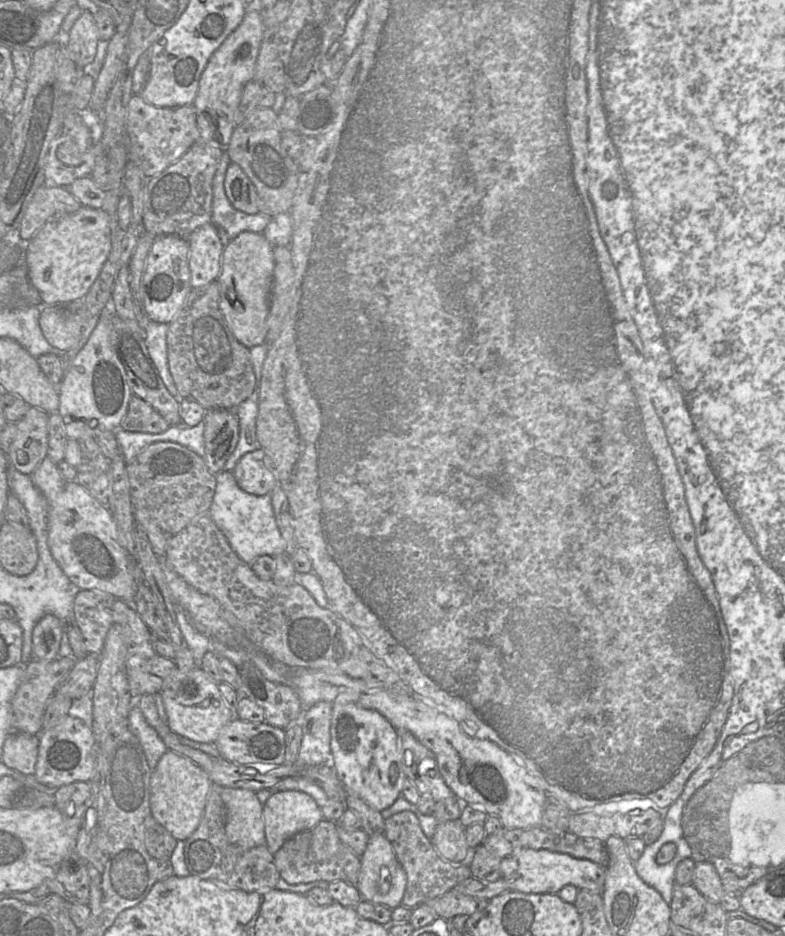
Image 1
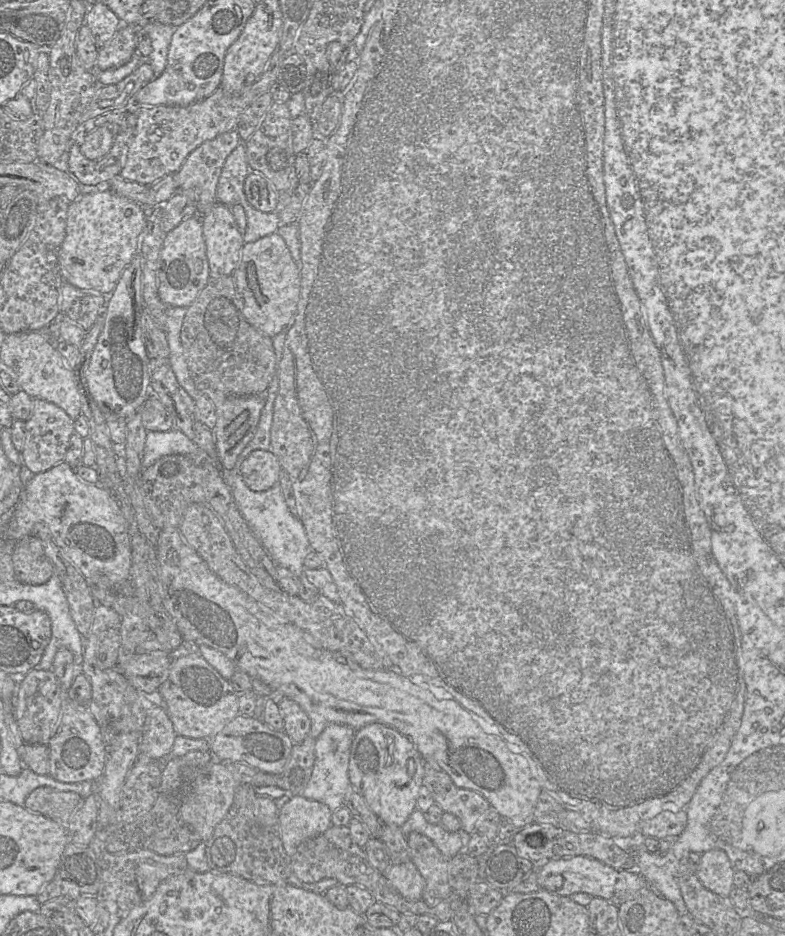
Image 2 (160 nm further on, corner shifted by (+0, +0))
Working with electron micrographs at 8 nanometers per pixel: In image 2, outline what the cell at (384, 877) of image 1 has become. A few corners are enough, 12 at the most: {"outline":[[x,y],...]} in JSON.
{"outline":[[411,861],[382,874],[404,898],[422,900],[425,882]]}

